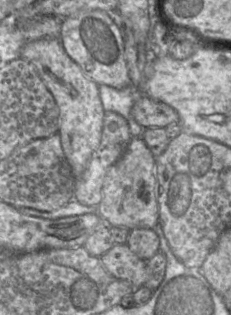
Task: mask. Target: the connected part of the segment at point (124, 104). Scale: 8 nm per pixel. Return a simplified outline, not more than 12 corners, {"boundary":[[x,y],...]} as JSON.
{"boundary":[[98,85],[104,111],[124,117],[132,137],[144,128],[136,123],[131,109],[137,98],[134,87],[115,89]]}

